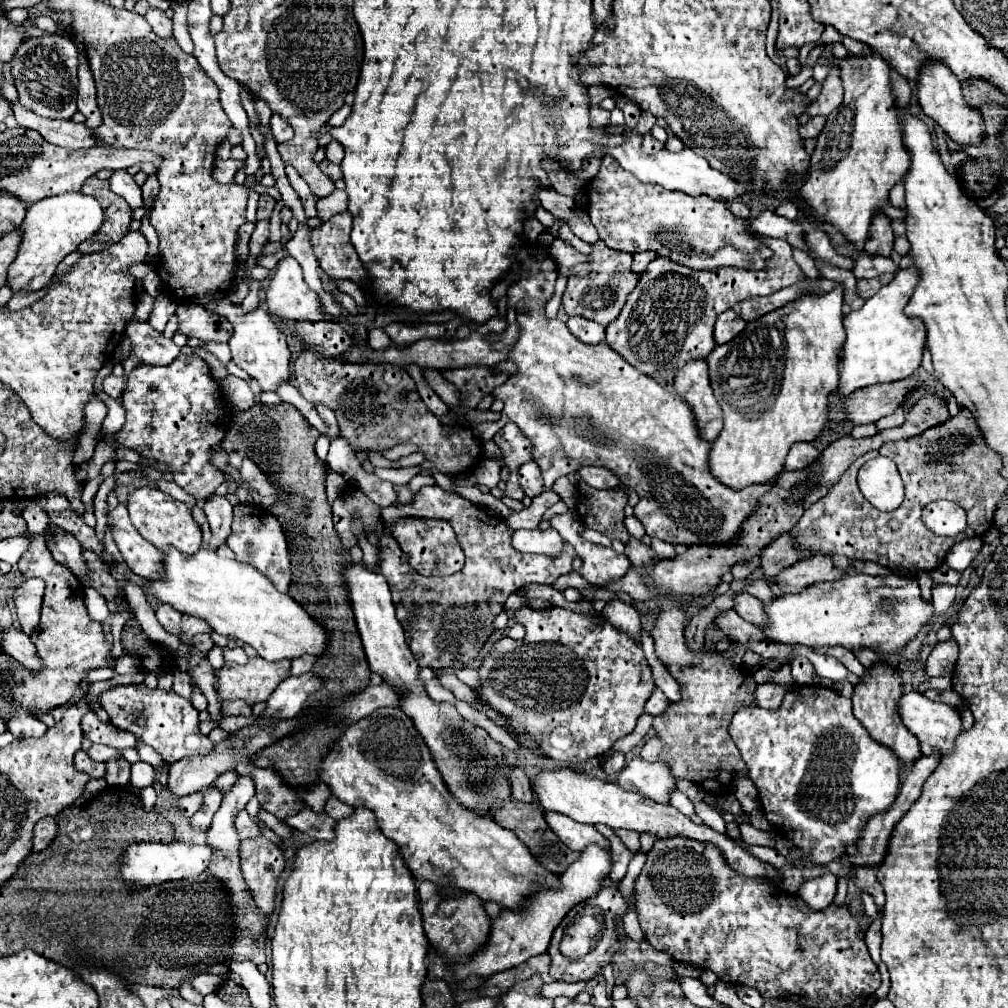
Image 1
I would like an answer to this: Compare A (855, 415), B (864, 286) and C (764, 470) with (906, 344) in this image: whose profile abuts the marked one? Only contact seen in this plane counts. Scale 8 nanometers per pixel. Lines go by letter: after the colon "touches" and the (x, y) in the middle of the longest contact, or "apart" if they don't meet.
A: touches (875, 384)
B: touches (882, 287)
C: touches (841, 354)

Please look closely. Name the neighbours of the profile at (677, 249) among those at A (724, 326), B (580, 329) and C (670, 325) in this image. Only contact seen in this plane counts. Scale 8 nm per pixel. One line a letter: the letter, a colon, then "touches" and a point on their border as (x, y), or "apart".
A: apart
B: apart
C: touches (724, 265)

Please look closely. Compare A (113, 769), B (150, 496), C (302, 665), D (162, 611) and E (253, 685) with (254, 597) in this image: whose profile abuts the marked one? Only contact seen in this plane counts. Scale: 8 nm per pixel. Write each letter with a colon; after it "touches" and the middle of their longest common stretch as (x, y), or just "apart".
A: apart
B: touches (181, 550)
C: touches (303, 654)
D: touches (171, 606)
E: touches (273, 660)

